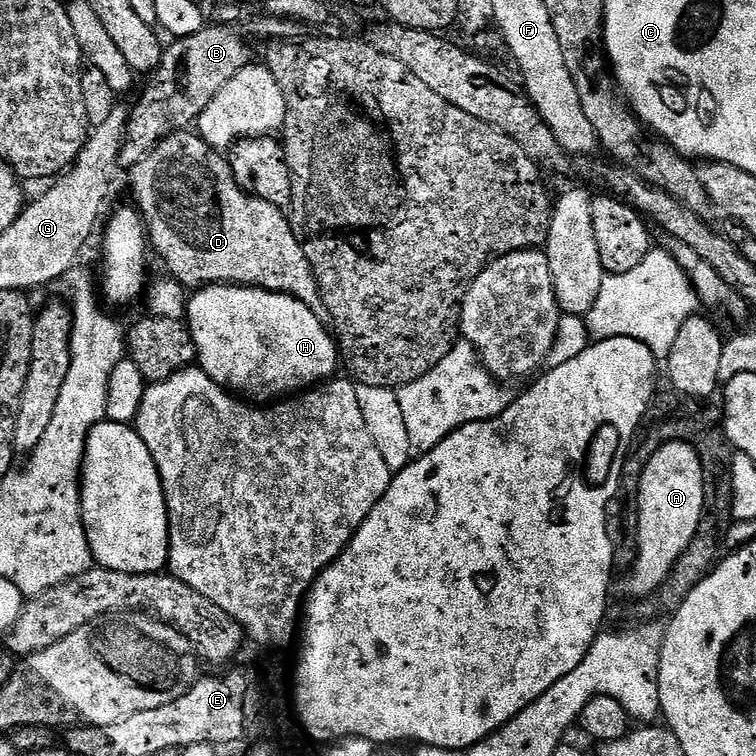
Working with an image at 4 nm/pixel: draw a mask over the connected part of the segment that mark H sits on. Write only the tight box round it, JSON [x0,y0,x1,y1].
[186,284,338,406]

